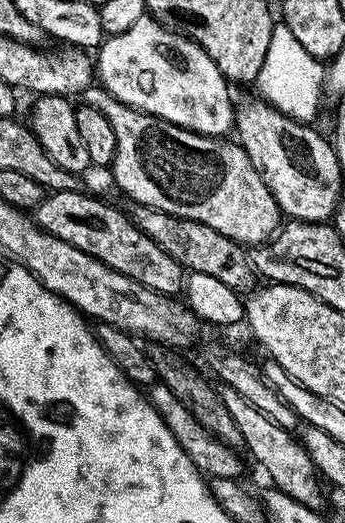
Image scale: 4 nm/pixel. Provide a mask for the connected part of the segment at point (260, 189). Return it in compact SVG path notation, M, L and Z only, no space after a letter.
M92 86L81 94L82 103L101 110L105 118L109 118L109 126L113 126L113 134L117 138L115 147L115 184L128 197L128 201L144 204L153 210L161 210L170 216L185 218L193 222L201 222L205 226L213 226L225 238L235 241L240 246L258 246L270 241L281 227L281 213L269 186L257 174L253 162L245 154L243 145L227 138L202 136L196 132L185 130L176 124L165 122L147 112L138 112L113 98L101 86Z

